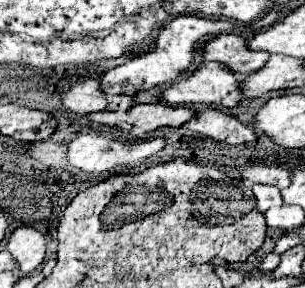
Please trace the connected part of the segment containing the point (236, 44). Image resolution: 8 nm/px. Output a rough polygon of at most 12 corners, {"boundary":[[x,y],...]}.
{"boundary":[[225,33],[205,45],[205,61],[251,75],[269,61],[241,35]]}

